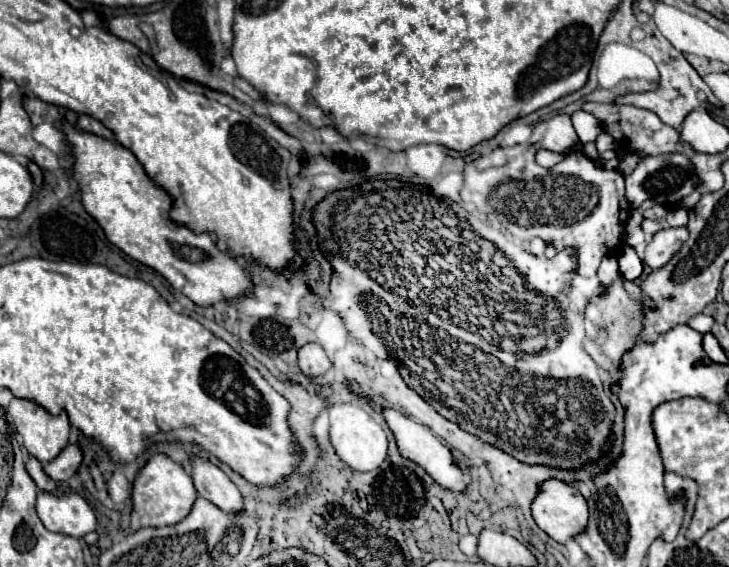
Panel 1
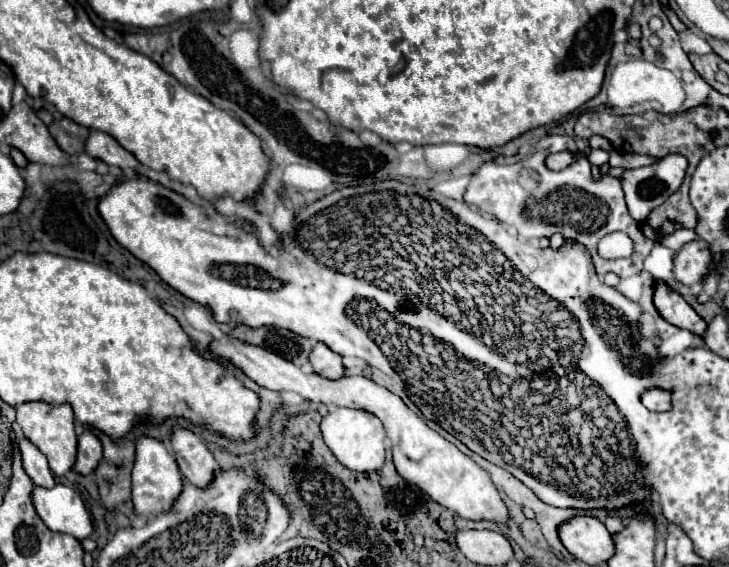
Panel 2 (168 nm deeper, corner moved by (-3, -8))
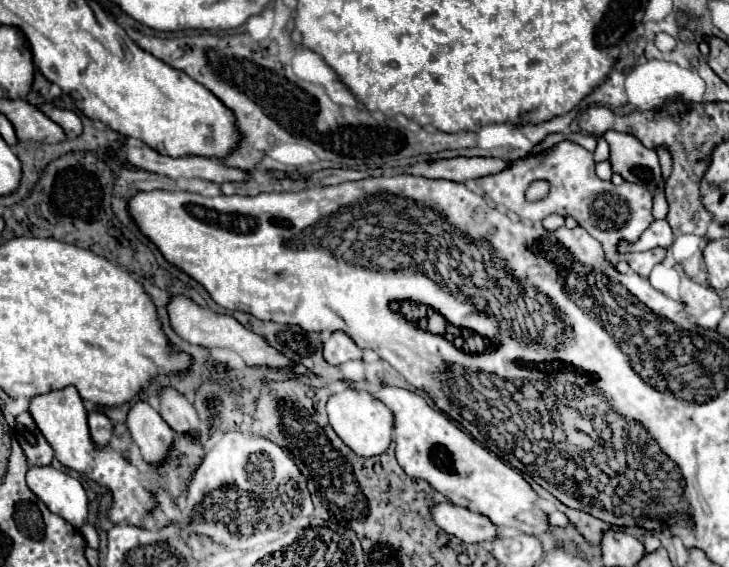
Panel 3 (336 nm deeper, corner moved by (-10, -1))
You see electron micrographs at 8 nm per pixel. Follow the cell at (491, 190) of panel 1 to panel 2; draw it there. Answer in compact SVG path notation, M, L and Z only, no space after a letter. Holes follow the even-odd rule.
M553 135L551 145L541 151L543 157L529 155L513 165L497 165L493 161L483 163L479 171L471 177L471 183L465 191L465 201L477 205L485 213L491 213L501 223L515 227L525 239L551 237L555 233L561 233L565 241L577 241L585 245L593 257L593 265L599 277L603 277L609 271L619 277L639 273L643 259L653 247L653 241L649 241L641 233L639 223L631 219L625 205L621 181L611 175L605 175L603 179L595 181L591 175L591 165L569 165L559 173L547 171L545 155L559 151L577 151L577 145L567 135ZM611 231L623 231L633 239L635 249L629 259L603 259L597 253L599 239Z

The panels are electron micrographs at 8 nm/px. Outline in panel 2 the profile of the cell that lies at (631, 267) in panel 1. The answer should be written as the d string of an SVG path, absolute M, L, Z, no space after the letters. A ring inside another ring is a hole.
M655 283L653 289L653 299L659 315L669 321L675 327L687 329L697 337L703 337L707 331L707 323L701 319L701 315L669 285L665 283Z

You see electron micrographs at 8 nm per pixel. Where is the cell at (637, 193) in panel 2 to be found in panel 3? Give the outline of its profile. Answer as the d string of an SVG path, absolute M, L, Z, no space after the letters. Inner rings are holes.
M608 130L604 134L604 140L610 146L608 160L612 164L612 170L626 182L642 184L648 190L654 190L654 186L662 180L658 154L630 134Z

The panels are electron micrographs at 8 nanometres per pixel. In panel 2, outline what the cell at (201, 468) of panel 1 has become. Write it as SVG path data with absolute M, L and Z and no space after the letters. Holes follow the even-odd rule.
M175 427L171 435L171 445L175 449L177 465L187 483L205 489L221 471L213 453L189 429Z

